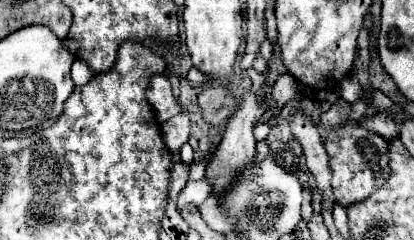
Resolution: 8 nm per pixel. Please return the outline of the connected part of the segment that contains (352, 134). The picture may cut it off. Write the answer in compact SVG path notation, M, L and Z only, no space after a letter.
M344 124L326 134L324 146L330 158L332 190L334 190L336 204L350 206L358 200L364 200L372 192L376 192L378 186L384 186L384 182L388 180L390 174L388 142L382 136L360 128L358 124Z

